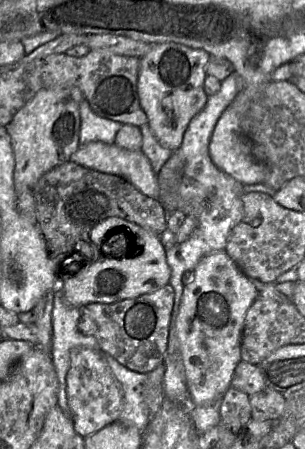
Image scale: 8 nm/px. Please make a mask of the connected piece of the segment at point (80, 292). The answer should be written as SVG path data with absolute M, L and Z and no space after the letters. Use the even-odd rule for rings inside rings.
M111 217L97 224L90 232L91 243L99 249L103 242L112 235L121 239L129 239L128 245L119 246L116 253L128 255L113 257L101 255L93 262L82 261L77 265L67 267L59 273L59 283L55 296L63 298L69 305L82 308L89 303L116 303L130 298L136 298L147 293L153 293L169 285L171 269L167 263L167 251L163 246L160 235L148 231L137 224L121 218ZM131 250L136 250L136 255L131 255Z

